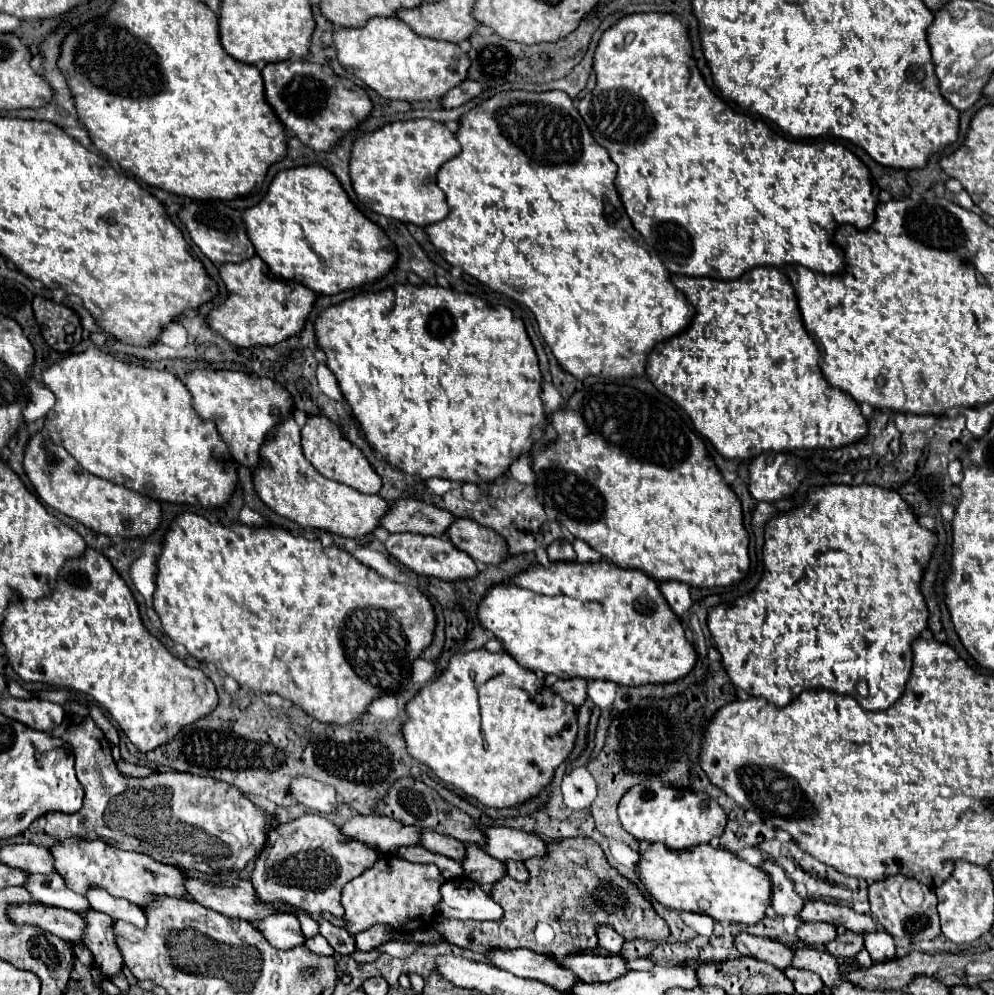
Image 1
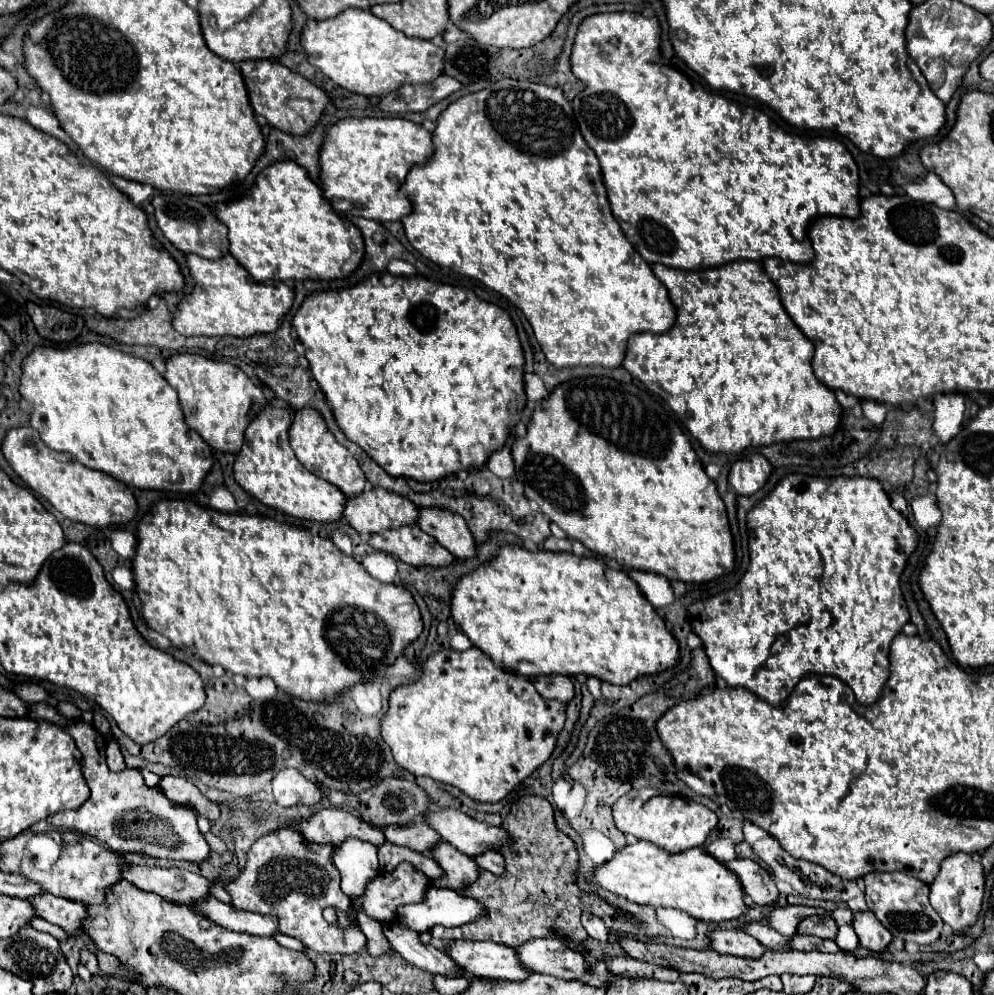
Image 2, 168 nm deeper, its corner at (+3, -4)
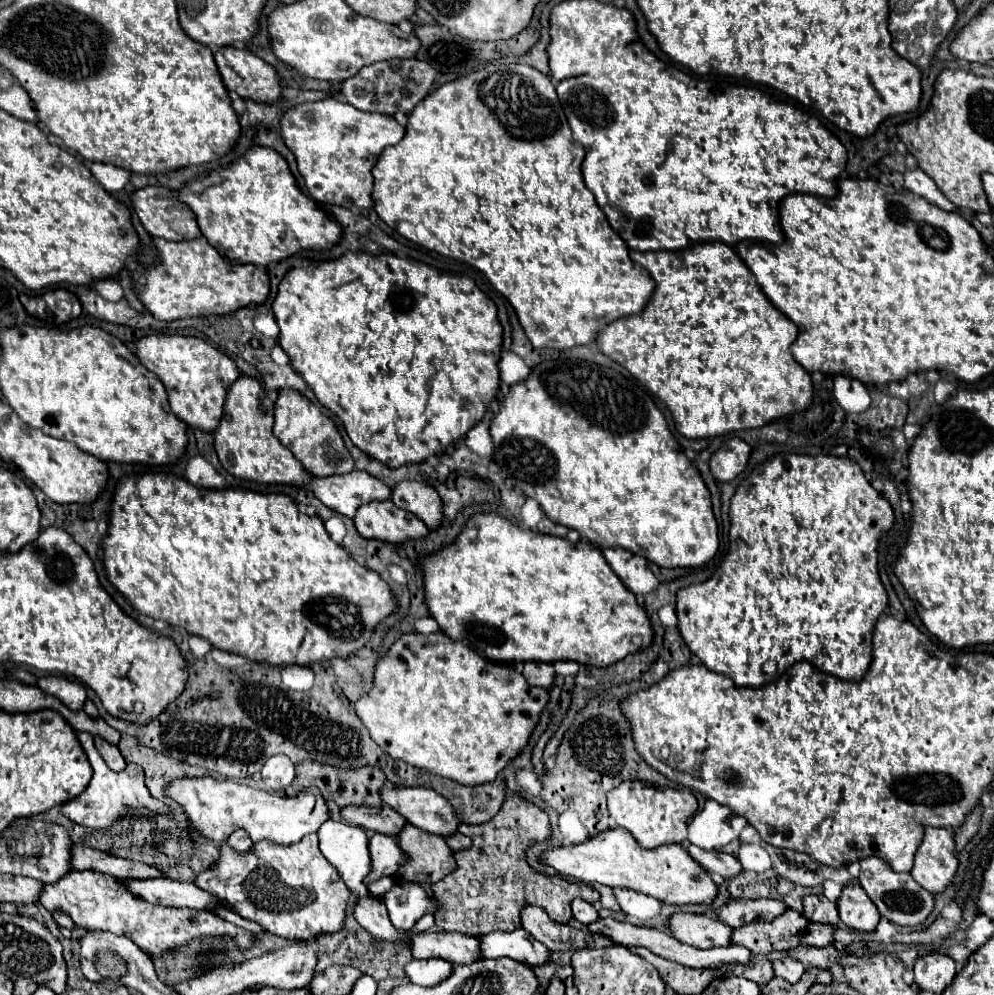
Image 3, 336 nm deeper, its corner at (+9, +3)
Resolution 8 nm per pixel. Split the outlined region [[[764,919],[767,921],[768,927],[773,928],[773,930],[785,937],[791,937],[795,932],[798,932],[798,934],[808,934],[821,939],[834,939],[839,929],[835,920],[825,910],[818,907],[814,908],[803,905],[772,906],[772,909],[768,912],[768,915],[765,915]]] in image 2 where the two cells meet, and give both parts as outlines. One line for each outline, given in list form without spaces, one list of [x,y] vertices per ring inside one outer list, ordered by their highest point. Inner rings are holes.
[[[801,905],[779,906],[774,907],[764,919],[768,923],[768,927],[782,934],[785,937],[791,937],[795,934],[796,928],[801,920],[808,916],[826,915],[826,911],[822,908],[807,907]]]
[[[829,914],[808,916],[801,920],[796,928],[798,934],[808,934],[821,939],[834,939],[838,933],[838,925]]]

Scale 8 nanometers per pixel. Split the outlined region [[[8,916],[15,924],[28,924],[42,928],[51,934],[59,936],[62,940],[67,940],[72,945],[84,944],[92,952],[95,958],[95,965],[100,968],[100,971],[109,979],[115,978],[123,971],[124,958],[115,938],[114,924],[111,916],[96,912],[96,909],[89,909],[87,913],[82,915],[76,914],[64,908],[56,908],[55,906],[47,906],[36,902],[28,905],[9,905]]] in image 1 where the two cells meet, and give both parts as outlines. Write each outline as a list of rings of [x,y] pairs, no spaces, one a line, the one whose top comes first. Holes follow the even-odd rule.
[[[36,902],[32,905],[9,905],[7,913],[15,924],[37,926],[72,945],[84,943],[85,920],[76,912]]]
[[[91,908],[82,917],[85,920],[84,947],[92,952],[100,971],[109,979],[115,978],[125,967],[122,951],[115,938],[115,921],[111,916]]]

